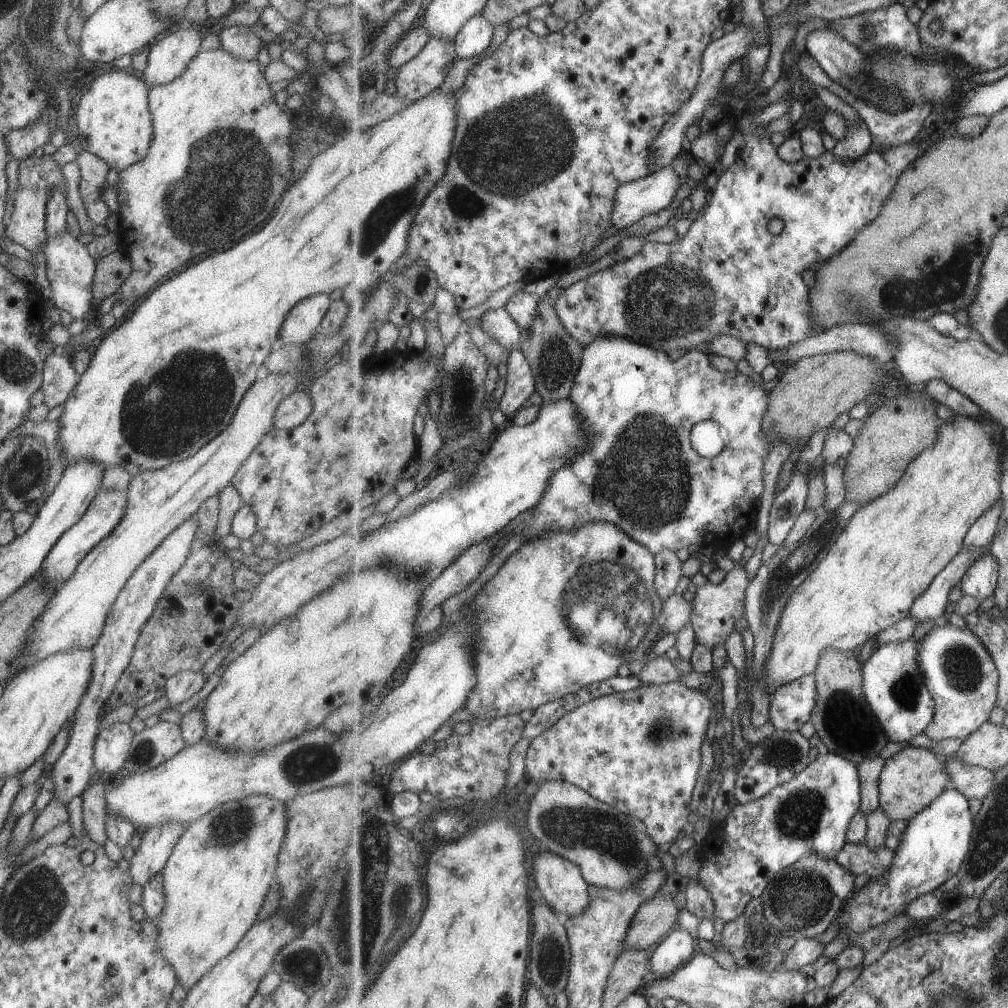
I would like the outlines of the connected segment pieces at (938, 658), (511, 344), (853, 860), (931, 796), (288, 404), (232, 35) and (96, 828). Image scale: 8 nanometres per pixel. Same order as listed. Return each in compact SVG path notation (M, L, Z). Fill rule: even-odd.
M944 620L920 639L919 664L926 676L927 686L936 702L933 722L923 733L931 740L965 740L989 720L997 705L1000 672L994 656L984 642L969 627Z
M504 306L486 311L481 316L481 328L500 342L509 353L519 348L522 330Z
M866 840L855 844L845 843L845 846L836 856L837 862L849 869L855 876L859 876L864 870L871 878L883 876L894 866L895 851L886 845L879 848L869 848Z
M908 745L886 760L880 776L880 806L892 822L899 819L910 821L929 807L935 799L951 786L947 766L937 754L926 748Z
M301 389L293 391L279 402L275 409L273 426L289 431L301 424L312 411L310 396Z
M235 25L219 30L220 46L238 59L256 60L257 52L263 46L256 34L248 26Z
M95 774L80 794L82 800L82 824L87 831L87 838L101 846L107 839L104 827L106 813L104 789L105 787L99 779L99 775Z

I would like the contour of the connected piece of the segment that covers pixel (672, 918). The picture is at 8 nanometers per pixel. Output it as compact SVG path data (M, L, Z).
M661 891L654 895L638 910L620 954L631 949L655 948L661 938L677 928L677 916L674 894Z

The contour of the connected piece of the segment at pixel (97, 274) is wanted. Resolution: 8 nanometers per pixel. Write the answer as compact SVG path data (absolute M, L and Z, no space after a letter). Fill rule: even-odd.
M119 250L100 258L96 262L91 285L92 300L103 300L114 294L119 285L127 278L131 265L128 258Z

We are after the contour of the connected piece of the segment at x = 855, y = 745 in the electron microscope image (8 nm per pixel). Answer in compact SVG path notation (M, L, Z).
M831 647L821 653L816 674L818 701L810 722L829 750L839 753L859 766L866 758L879 757L889 744L885 727L869 704L864 689L864 665L853 651Z

